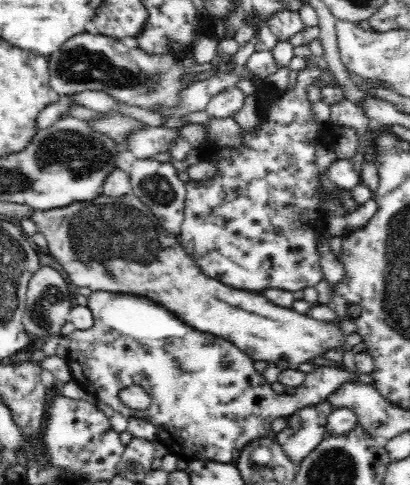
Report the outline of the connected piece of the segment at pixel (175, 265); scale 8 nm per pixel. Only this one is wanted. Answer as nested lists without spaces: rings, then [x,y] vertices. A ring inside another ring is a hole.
[[[102,193],[99,197],[100,199],[96,197],[92,201],[80,201],[66,207],[34,210],[29,215],[37,225],[37,231],[43,233],[48,240],[46,243],[50,255],[66,270],[67,280],[78,288],[87,287],[92,292],[106,291],[151,299],[188,326],[227,339],[252,360],[275,363],[282,370],[296,370],[300,363],[321,357],[326,351],[334,351],[344,345],[345,335],[336,323],[316,321],[306,314],[296,313],[292,308],[276,306],[262,293],[236,290],[206,276],[184,250],[181,240],[168,233],[152,215],[150,208],[134,194],[108,197]]]

